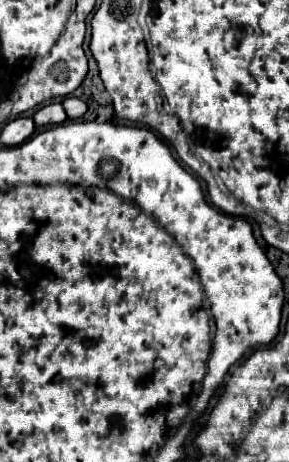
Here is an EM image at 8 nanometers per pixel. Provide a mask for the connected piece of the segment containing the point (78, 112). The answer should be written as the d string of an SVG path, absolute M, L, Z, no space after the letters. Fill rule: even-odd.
M67 97L61 105L63 105L63 109L65 109L65 113L67 113L69 119L79 119L87 111L85 101L81 101L77 97Z

